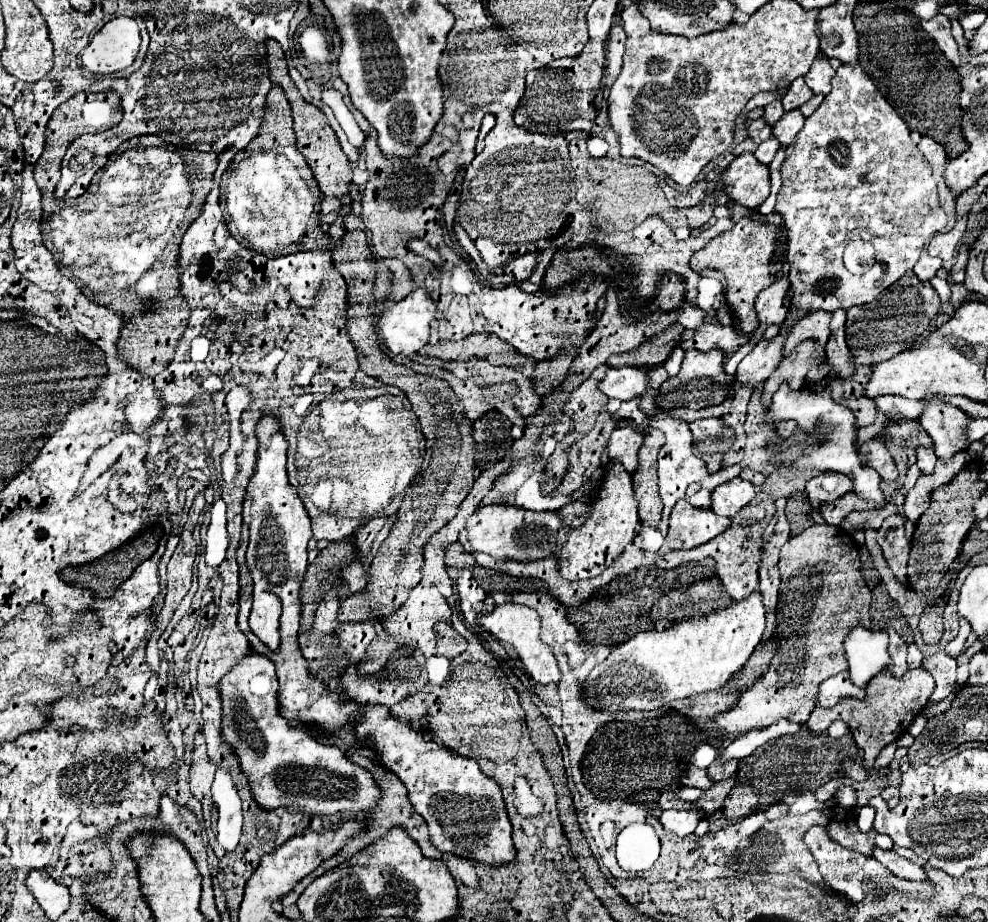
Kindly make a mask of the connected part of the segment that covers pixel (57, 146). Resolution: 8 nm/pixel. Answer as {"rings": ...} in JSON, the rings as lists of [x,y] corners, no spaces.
{"rings":[[[115,91],[101,93],[77,93],[67,103],[63,103],[51,117],[47,127],[47,145],[41,159],[35,165],[35,181],[43,193],[43,199],[55,199],[55,187],[61,177],[61,159],[65,157],[67,147],[85,133],[103,133],[115,127],[123,119],[121,97]]]}

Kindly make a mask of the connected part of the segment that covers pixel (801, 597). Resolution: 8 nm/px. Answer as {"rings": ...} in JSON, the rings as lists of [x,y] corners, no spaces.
{"rings":[[[811,525],[801,535],[791,537],[783,545],[779,559],[781,591],[775,633],[781,639],[781,651],[773,657],[765,677],[753,689],[741,693],[731,711],[709,719],[693,719],[697,729],[713,739],[729,737],[733,741],[753,729],[767,729],[781,719],[805,725],[815,709],[821,681],[847,669],[843,641],[849,629],[857,625],[871,627],[871,591],[859,567],[857,543],[839,527]]]}

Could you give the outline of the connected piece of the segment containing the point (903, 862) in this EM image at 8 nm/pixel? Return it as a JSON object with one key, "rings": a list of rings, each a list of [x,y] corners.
{"rings":[[[877,849],[875,851],[875,859],[879,863],[883,863],[893,875],[897,875],[901,879],[907,879],[907,881],[925,881],[927,879],[927,875],[925,875],[921,865],[917,865],[917,863],[913,863],[909,859],[899,857],[895,851]]]}

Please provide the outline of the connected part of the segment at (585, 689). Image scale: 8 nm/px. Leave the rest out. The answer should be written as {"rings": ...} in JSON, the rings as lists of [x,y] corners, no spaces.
{"rings":[[[755,591],[753,595],[749,595],[749,599],[735,601],[729,609],[723,609],[719,613],[679,621],[665,631],[637,633],[629,641],[613,647],[611,655],[603,663],[593,667],[593,671],[581,683],[581,695],[587,701],[587,705],[593,707],[595,711],[617,713],[617,711],[655,711],[675,699],[685,699],[685,697],[695,697],[699,693],[717,691],[751,657],[755,647],[761,643],[763,629],[765,629],[763,597],[761,593]]]}

